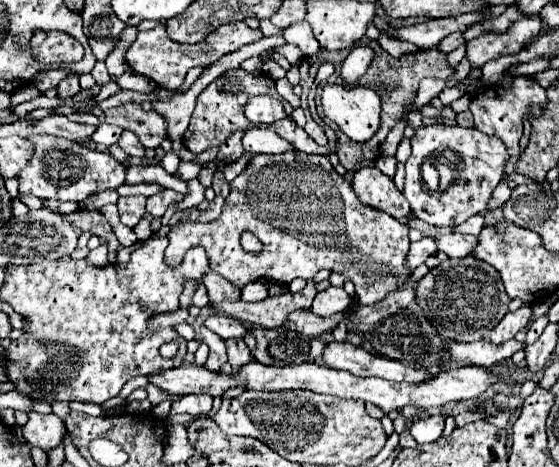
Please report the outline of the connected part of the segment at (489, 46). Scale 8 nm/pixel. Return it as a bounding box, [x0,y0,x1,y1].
[465,16,541,68]

